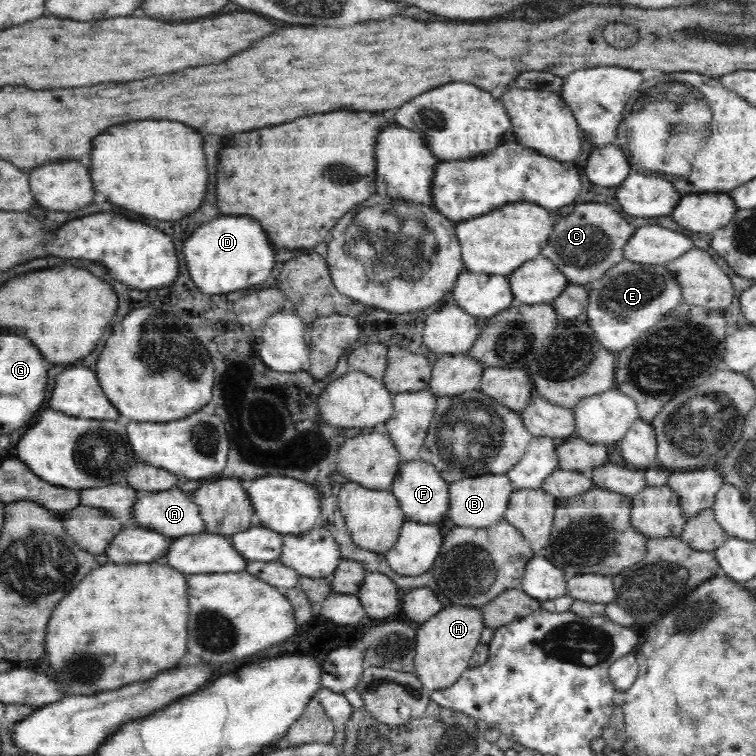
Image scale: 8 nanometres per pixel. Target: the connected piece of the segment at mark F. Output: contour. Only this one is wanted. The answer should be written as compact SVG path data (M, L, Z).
M421 459L402 461L399 472L392 482L392 494L400 503L407 520L420 521L422 524L435 524L444 519L449 508L448 486L440 472L429 462Z

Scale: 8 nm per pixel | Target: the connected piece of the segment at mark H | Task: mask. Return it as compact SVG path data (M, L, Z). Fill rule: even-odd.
M445 603L436 616L432 616L417 630L415 674L426 693L443 691L456 683L456 679L471 666L471 659L480 646L485 628L480 607L452 606Z

